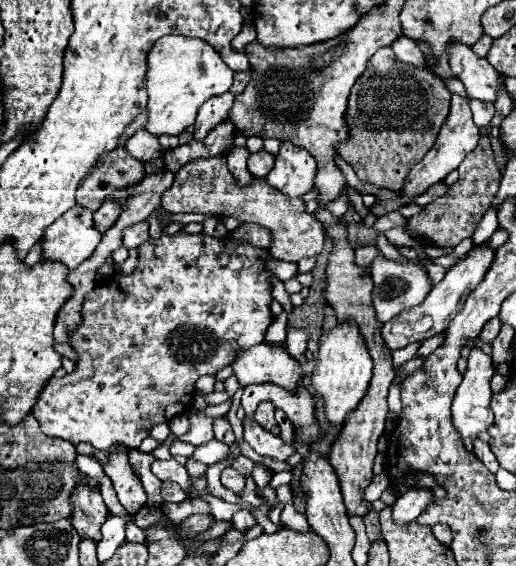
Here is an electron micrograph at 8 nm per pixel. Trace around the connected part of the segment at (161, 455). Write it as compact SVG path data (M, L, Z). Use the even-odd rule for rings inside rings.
M170 432L168 438L159 447L152 451L156 459L168 460L172 458L172 455L169 452L169 448L176 440L177 437Z

